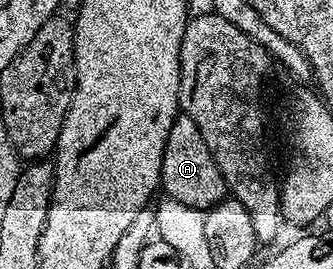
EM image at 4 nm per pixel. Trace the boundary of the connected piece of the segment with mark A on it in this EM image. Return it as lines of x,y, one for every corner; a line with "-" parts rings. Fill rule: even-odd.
177,115
174,126
170,126
170,134
166,138
166,150
162,154
160,188
165,197
201,210
212,208
225,199
226,185
222,174
206,142
202,142
202,134
194,126
192,119
186,115

